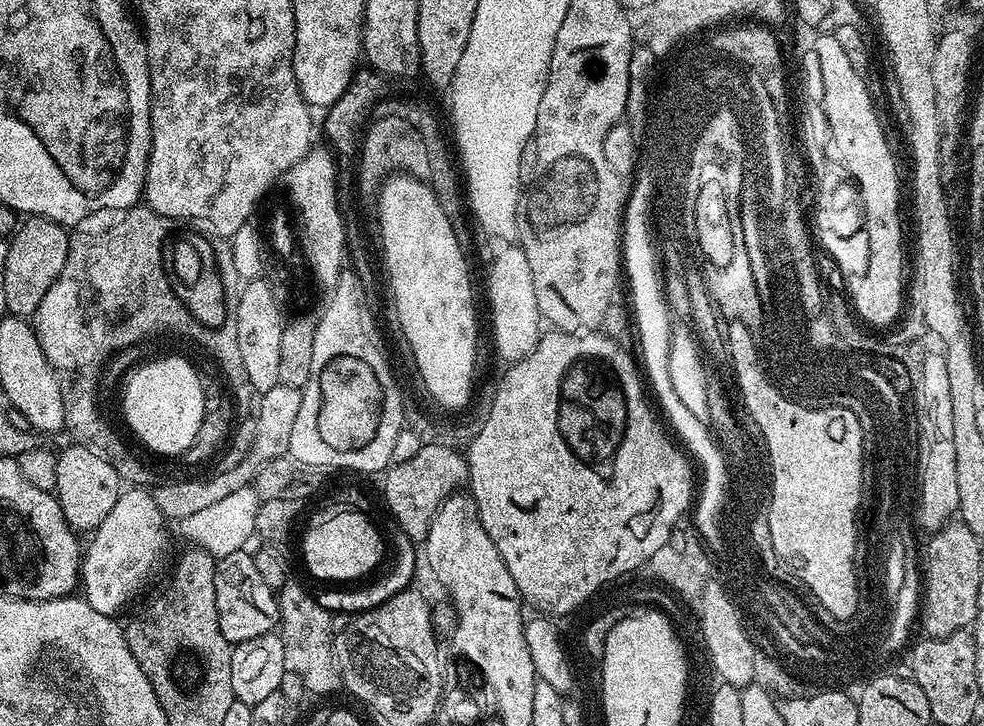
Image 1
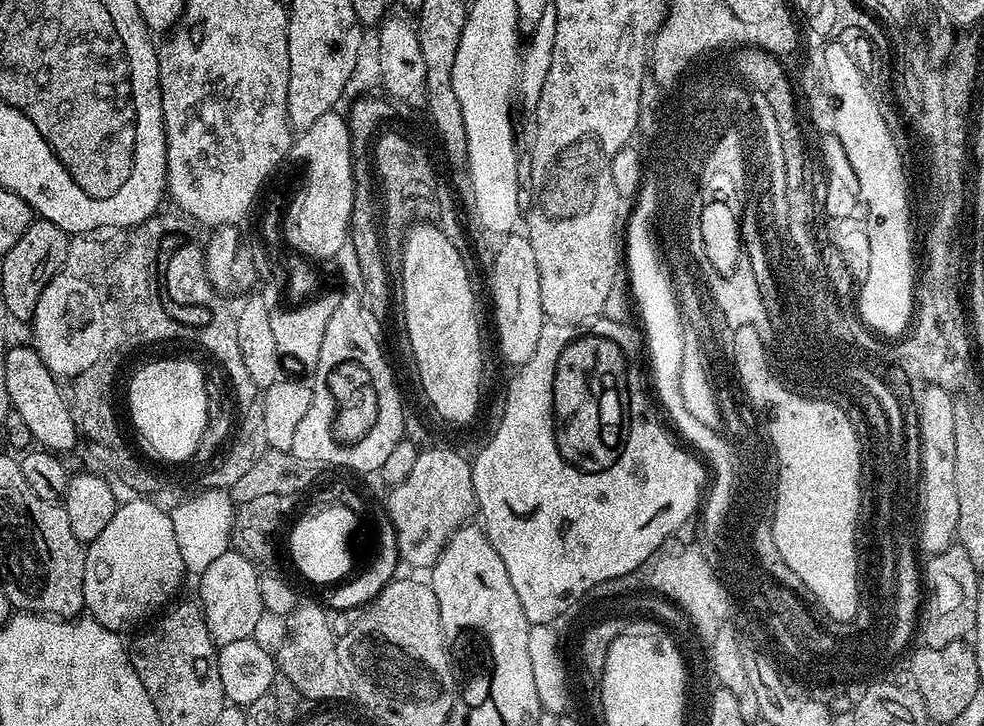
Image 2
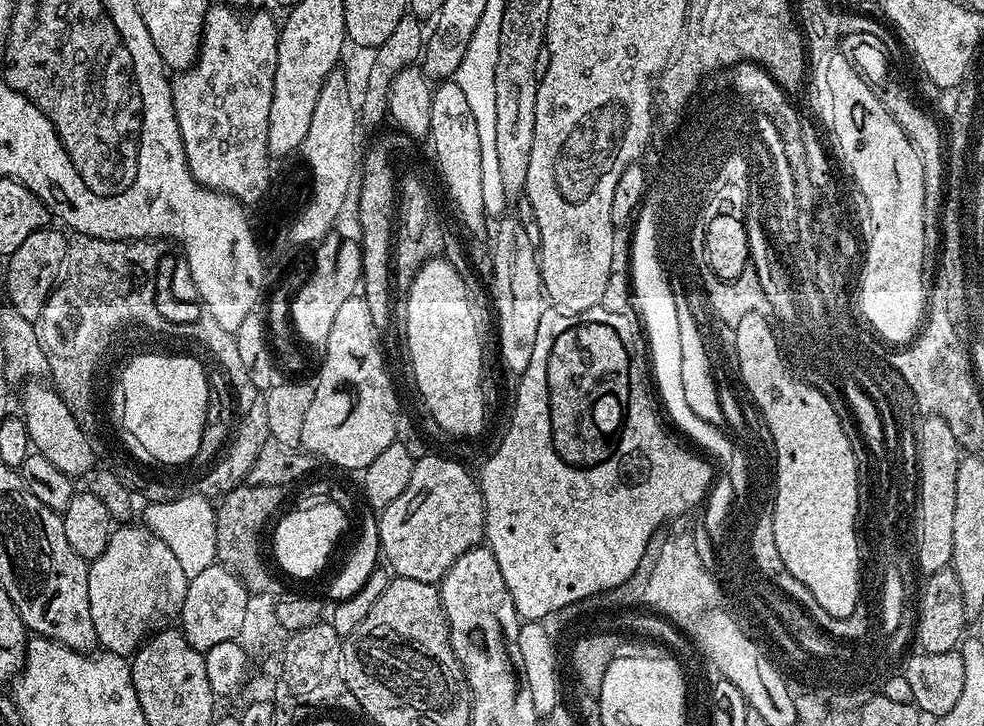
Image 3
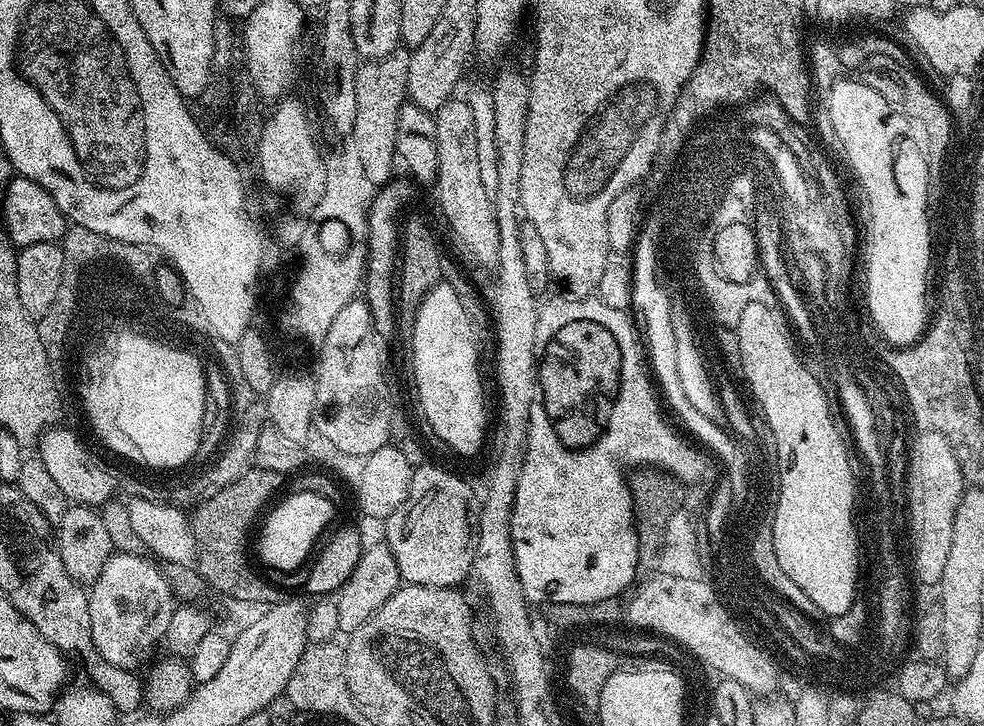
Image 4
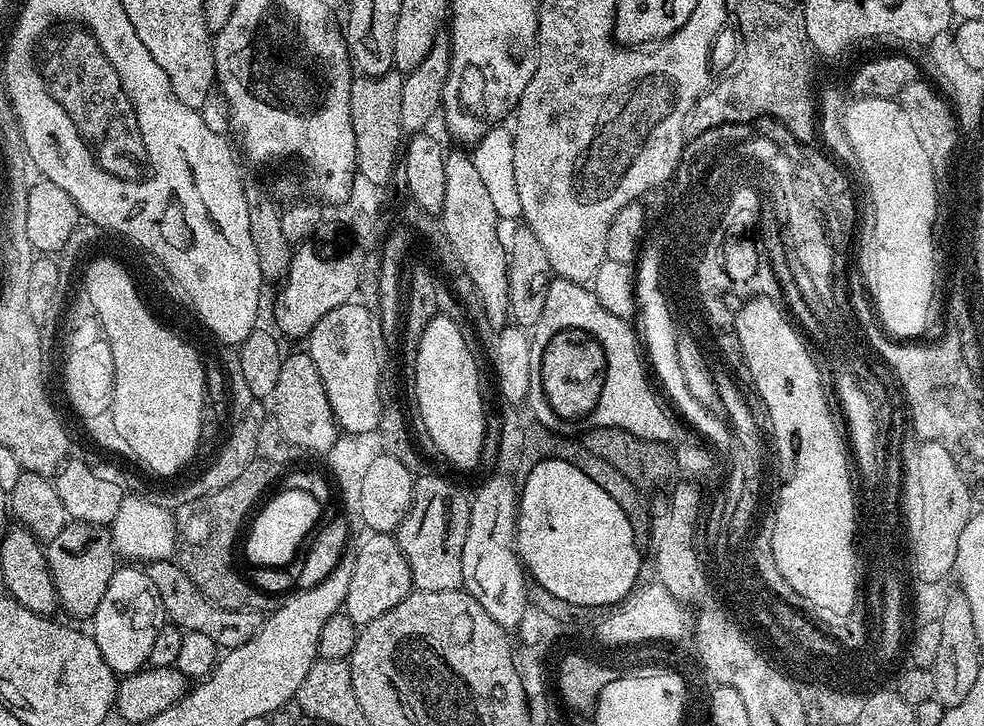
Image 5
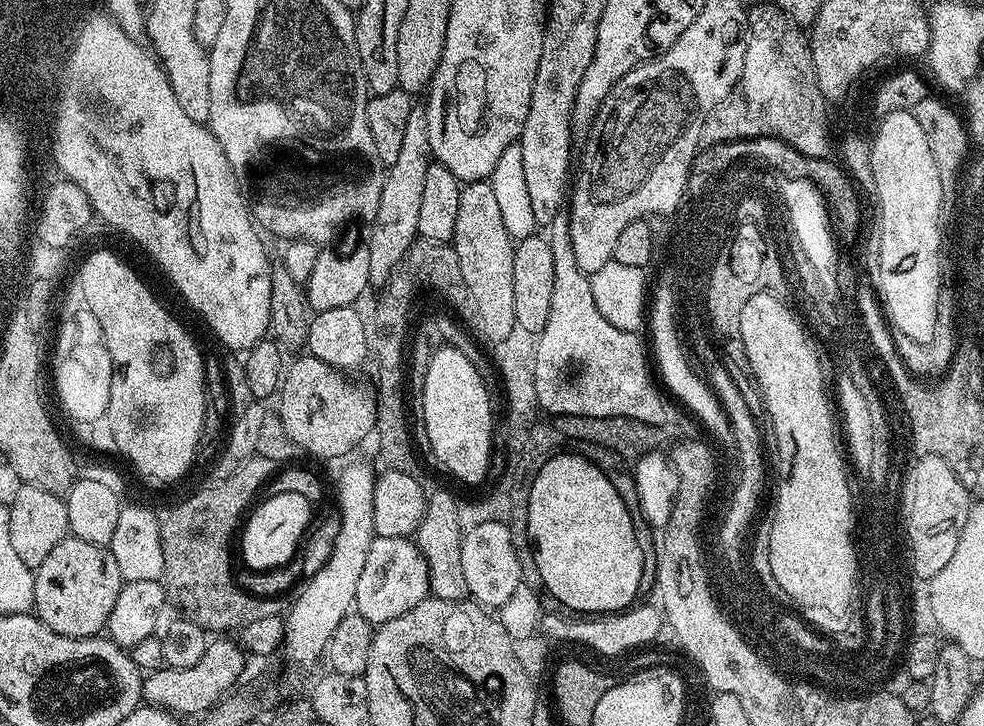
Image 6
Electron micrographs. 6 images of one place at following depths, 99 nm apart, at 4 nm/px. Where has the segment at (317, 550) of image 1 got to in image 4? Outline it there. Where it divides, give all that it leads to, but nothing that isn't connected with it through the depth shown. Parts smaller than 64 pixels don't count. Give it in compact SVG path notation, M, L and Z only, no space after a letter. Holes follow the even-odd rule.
M295 490L289 492L289 496L285 500L277 499L267 509L266 515L263 517L264 525L262 525L263 520L259 525L259 528L261 527L260 560L272 568L277 568L280 572L292 572L295 568L300 567L303 569L309 563L318 541L329 531L330 525L333 523L333 521L331 522L332 510L334 510L332 502L316 493Z

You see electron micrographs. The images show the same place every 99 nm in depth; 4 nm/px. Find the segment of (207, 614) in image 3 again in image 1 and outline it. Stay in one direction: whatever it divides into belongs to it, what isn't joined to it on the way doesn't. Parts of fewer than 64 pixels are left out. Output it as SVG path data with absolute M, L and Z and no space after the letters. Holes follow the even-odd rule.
M241 550L217 559L214 594L218 602L218 626L222 626L222 634L233 646L246 642L250 638L264 636L267 632L273 631L280 623L280 602L277 589L266 586L262 574L258 574L258 566L254 566L254 555L251 551Z

